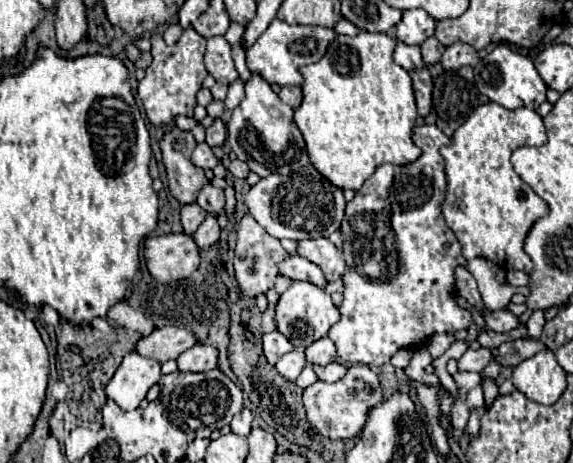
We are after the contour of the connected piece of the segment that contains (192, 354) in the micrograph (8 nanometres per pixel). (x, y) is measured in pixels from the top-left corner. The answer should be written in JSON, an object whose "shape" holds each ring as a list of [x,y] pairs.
{"shape":[[[195,344],[179,356],[179,372],[207,372],[217,368],[217,350],[213,346]]]}

